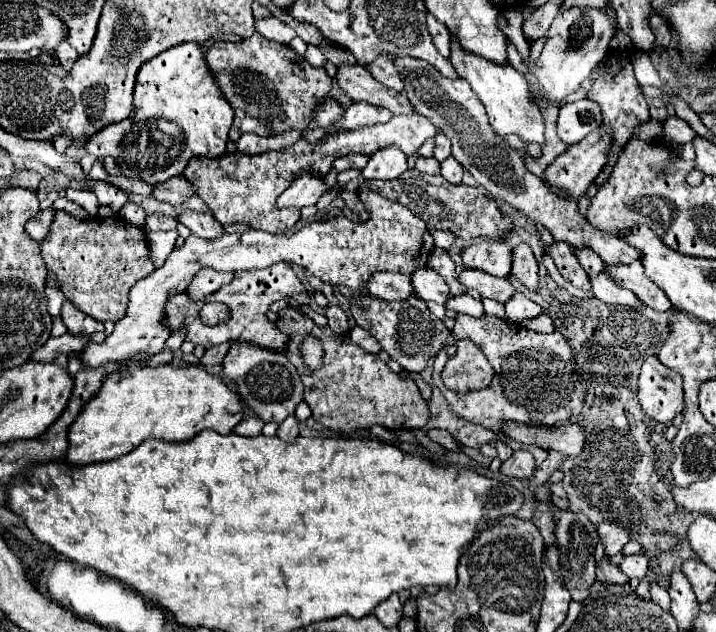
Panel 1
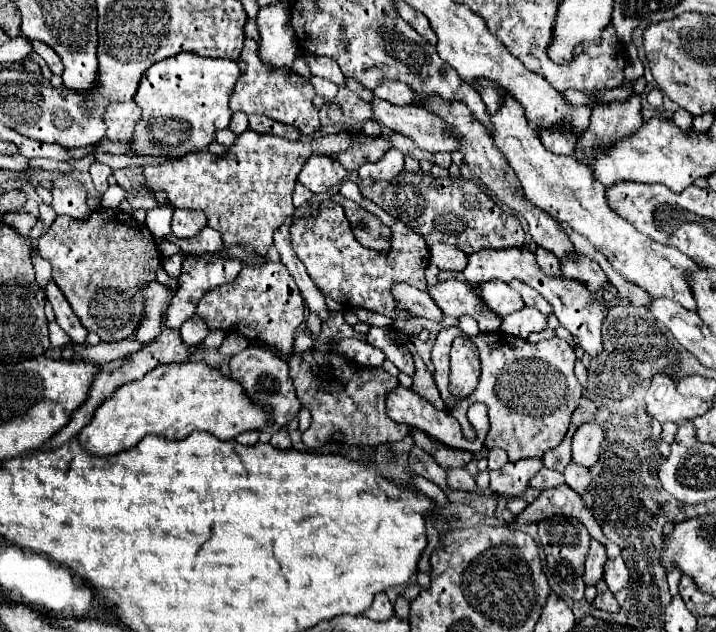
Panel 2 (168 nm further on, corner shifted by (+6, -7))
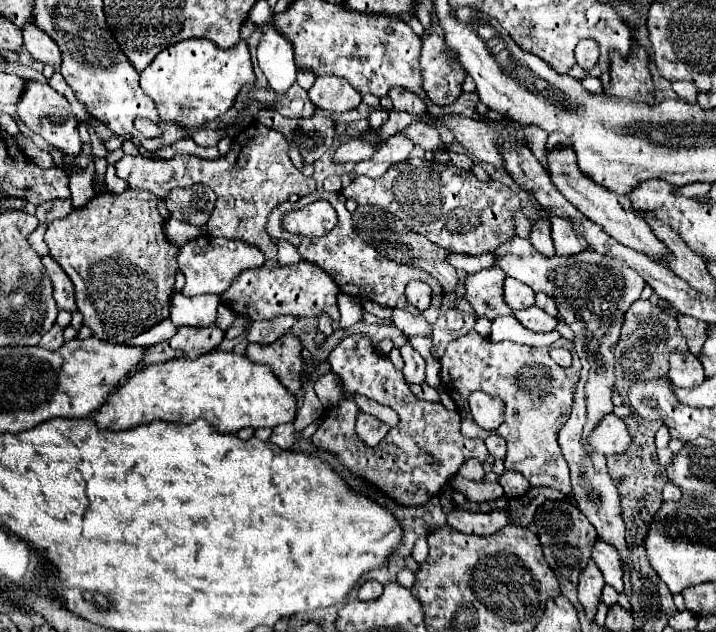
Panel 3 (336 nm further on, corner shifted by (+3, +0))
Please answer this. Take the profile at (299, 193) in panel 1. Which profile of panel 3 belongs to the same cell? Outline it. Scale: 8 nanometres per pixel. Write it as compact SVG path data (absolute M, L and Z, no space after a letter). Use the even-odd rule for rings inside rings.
M350 139L348 143L340 145L334 153L334 165L344 165L344 163L358 163L358 161L364 161L364 159L370 159L374 155L374 147L368 147L364 145L362 141L356 141L356 139Z

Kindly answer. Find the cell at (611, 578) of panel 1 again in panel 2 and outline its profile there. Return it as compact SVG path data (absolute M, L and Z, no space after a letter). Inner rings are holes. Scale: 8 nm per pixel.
M609 590L605 594L597 594L593 606L599 608L599 610L607 610L607 612L617 612L619 610L619 604L617 604L615 596Z

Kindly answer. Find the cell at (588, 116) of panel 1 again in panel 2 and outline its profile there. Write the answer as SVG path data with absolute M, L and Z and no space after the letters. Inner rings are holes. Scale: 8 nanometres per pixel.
M543 130L543 132L539 132L539 138L541 138L543 146L553 154L561 154L561 156L573 154L575 136L567 130Z

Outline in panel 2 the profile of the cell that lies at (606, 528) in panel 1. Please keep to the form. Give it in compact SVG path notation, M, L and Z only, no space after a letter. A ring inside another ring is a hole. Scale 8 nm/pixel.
M591 540L591 550L587 554L585 572L583 572L585 586L597 586L597 582L603 576L603 564L605 564L605 560L607 560L605 548L597 540Z

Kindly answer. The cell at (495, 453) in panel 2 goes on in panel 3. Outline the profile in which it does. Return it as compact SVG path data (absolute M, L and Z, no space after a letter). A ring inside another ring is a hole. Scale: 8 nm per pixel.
M490 435L486 439L486 447L488 447L488 453L494 457L494 459L504 459L506 455L506 443L500 435Z

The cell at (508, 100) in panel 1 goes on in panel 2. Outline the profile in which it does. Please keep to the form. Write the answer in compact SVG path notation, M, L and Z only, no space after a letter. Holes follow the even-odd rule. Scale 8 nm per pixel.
M507 96L499 112L489 114L489 120L493 122L493 138L497 148L509 160L525 190L525 196L535 206L547 210L557 222L565 222L575 232L589 238L591 244L611 260L613 268L619 274L649 290L651 296L671 298L683 308L695 310L693 292L685 278L687 270L699 270L695 262L691 262L683 252L673 246L653 242L649 236L637 232L627 220L617 216L607 202L605 186L601 186L593 178L591 168L581 164L575 156L557 156L545 150L539 134L529 128L525 112L517 102L513 102L513 98Z

